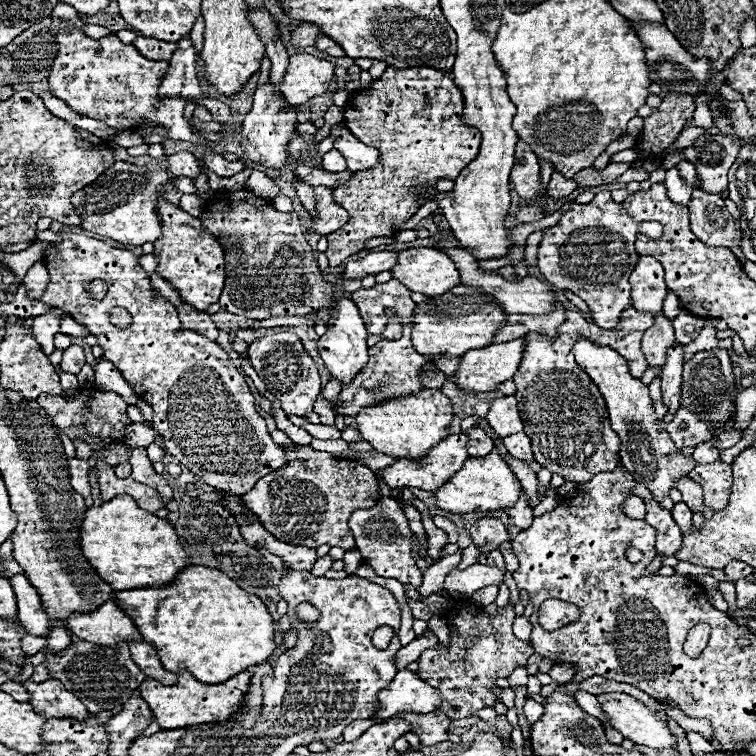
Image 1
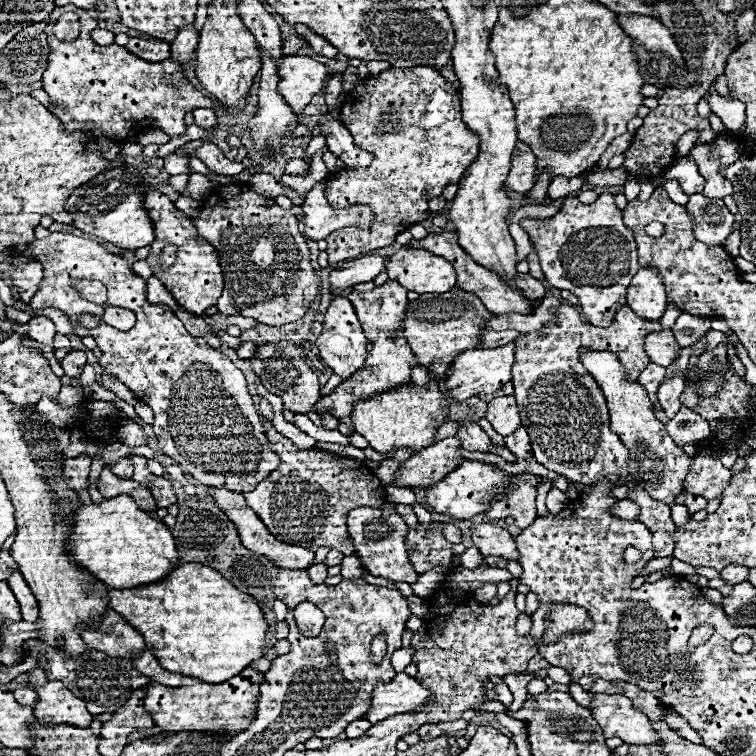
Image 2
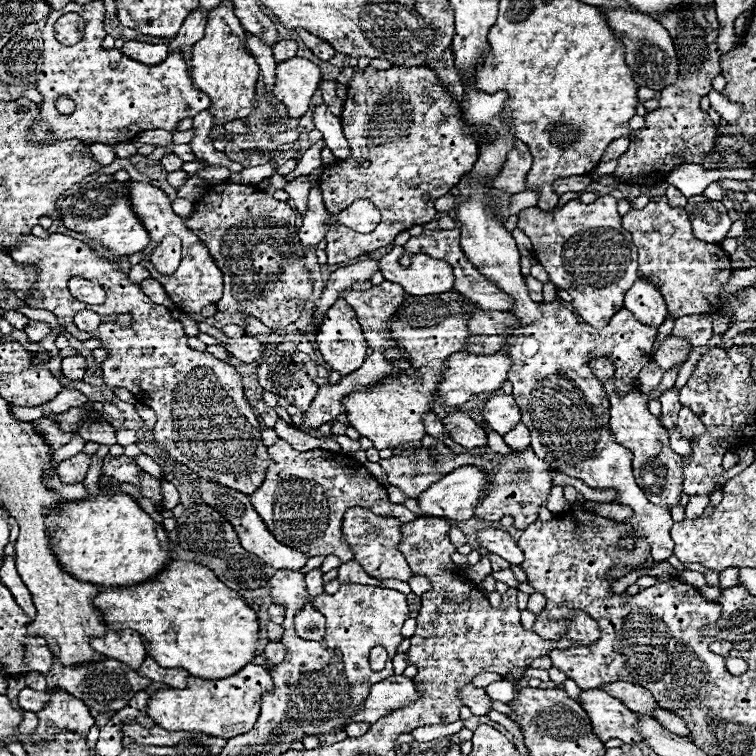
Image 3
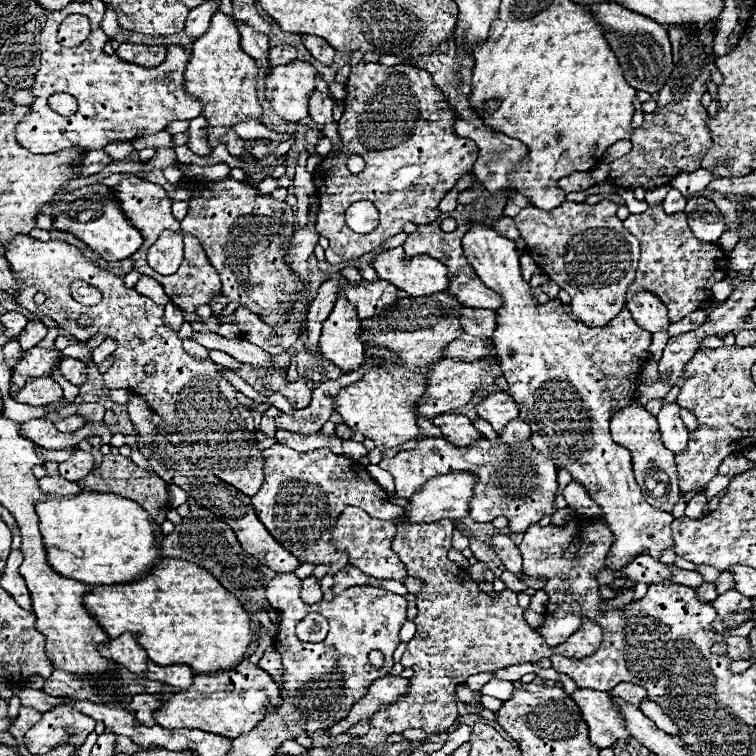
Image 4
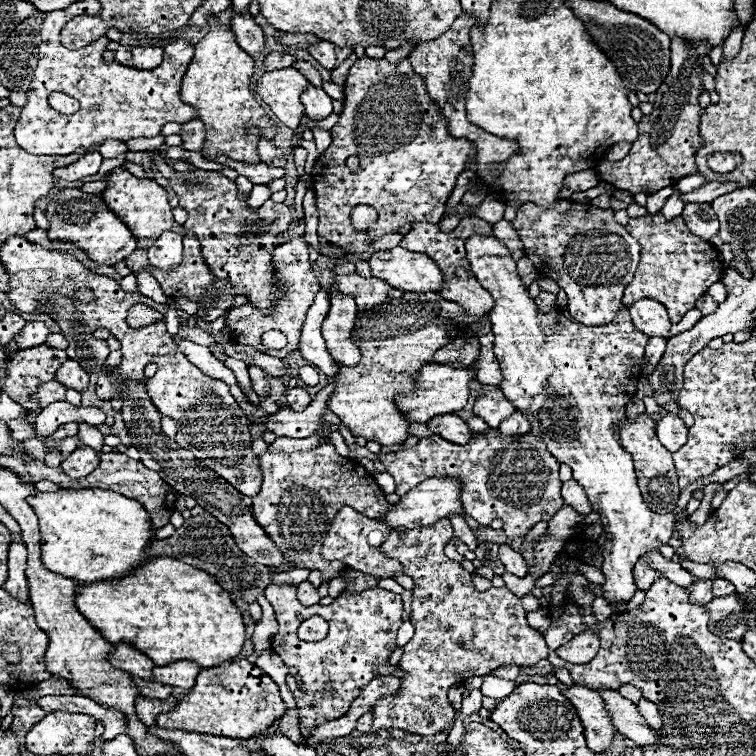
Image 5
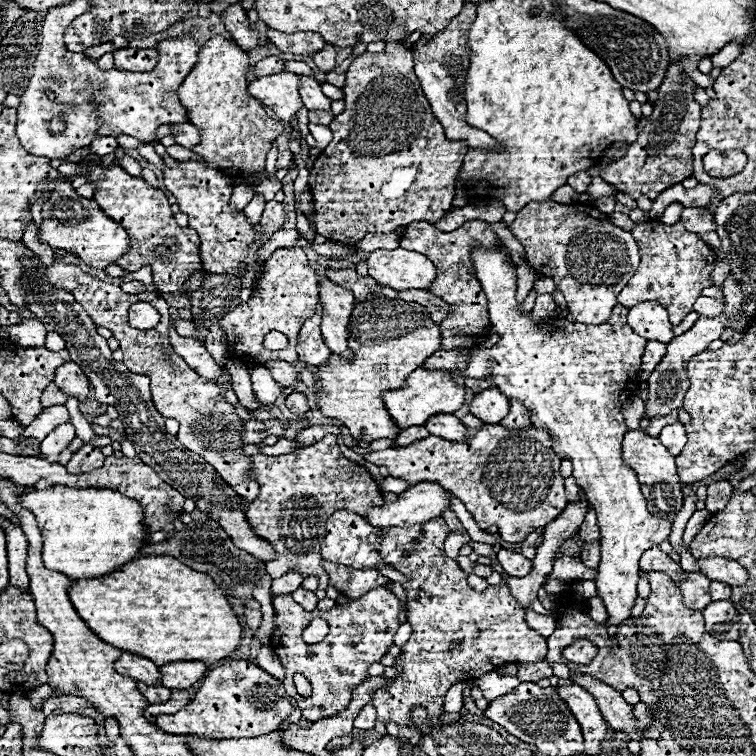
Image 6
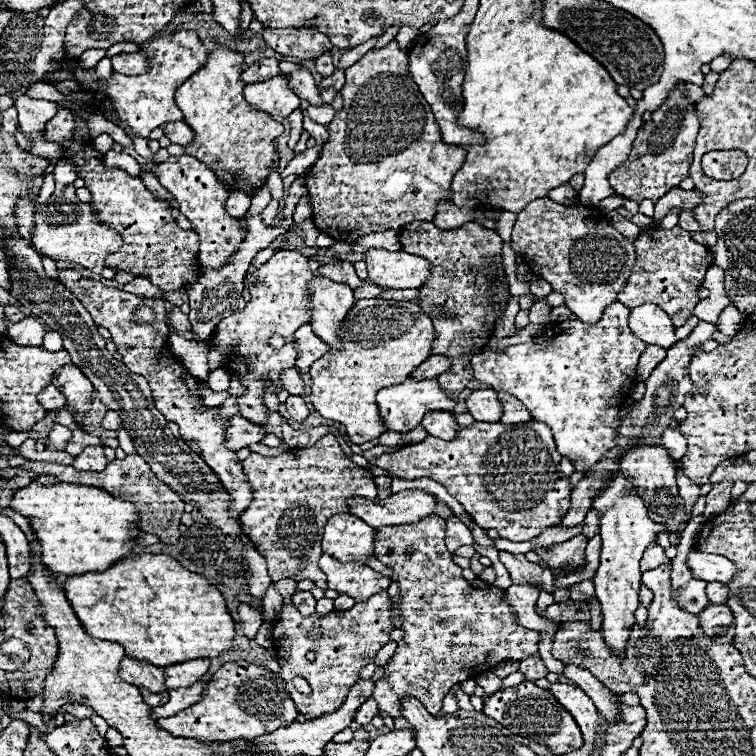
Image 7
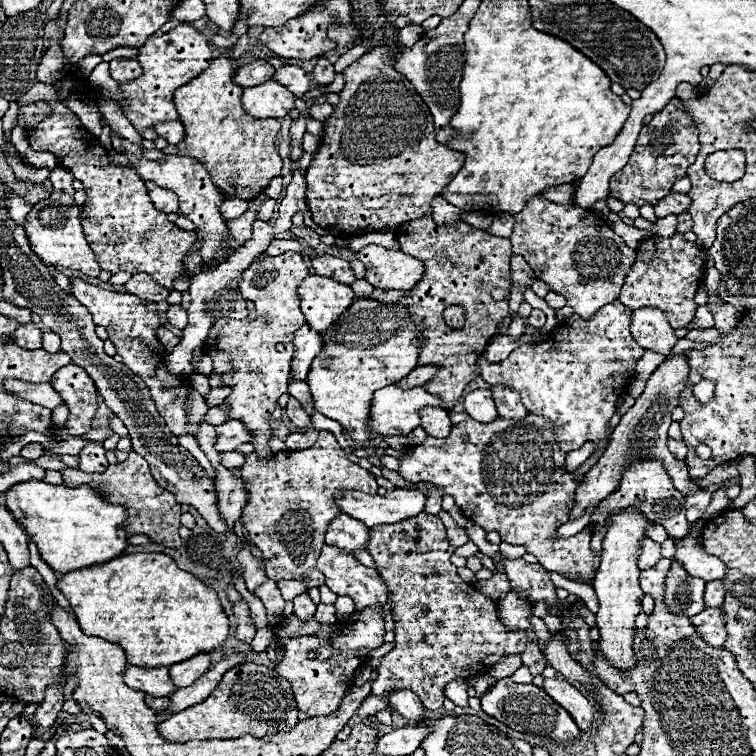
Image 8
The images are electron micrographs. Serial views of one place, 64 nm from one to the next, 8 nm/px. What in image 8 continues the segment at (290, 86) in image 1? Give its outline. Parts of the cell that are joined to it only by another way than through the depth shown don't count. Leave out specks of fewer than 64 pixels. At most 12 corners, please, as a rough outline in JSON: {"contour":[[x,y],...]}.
{"contour":[[268,80],[244,88],[242,104],[256,118],[284,118],[296,96]]}

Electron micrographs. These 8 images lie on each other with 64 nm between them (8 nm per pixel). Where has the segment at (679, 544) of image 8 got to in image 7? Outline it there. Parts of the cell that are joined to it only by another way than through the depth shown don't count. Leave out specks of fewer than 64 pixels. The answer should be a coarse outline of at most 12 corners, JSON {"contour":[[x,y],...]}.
{"contour":[[690,550],[688,568],[706,582],[732,582],[738,568],[724,556]]}

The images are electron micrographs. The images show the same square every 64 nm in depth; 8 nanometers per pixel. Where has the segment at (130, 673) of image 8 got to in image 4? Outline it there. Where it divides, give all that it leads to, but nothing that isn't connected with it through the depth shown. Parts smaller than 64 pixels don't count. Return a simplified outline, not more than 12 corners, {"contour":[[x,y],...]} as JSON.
{"contour":[[134,634],[98,646],[100,654],[144,674],[148,662]]}

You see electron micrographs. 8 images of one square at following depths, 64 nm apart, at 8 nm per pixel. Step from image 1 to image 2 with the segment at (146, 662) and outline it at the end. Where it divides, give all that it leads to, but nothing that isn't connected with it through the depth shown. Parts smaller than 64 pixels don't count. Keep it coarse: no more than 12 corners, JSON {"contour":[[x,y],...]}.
{"contour":[[148,648],[132,658],[136,670],[164,686],[180,686],[182,674],[164,670]]}

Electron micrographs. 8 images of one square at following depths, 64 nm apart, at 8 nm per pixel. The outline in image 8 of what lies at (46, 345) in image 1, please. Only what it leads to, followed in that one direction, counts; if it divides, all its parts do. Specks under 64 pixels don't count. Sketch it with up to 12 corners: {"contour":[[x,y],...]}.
{"contour":[[36,322],[20,324],[14,342],[20,348],[42,348],[42,330]]}

